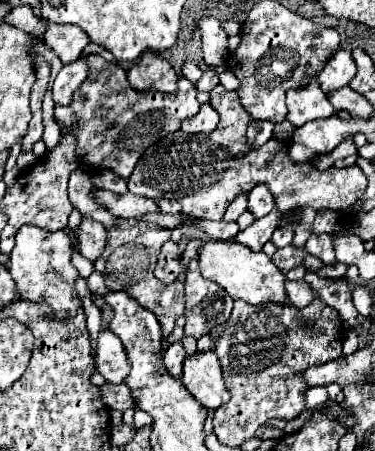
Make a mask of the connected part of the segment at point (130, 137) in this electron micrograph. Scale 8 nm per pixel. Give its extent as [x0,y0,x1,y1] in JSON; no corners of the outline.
[56,55,200,179]

